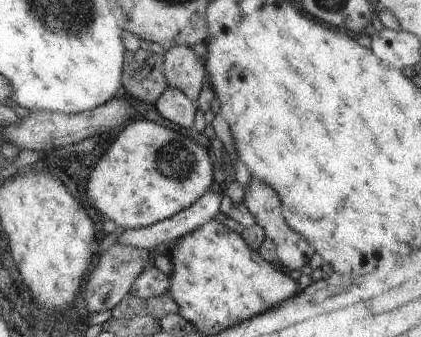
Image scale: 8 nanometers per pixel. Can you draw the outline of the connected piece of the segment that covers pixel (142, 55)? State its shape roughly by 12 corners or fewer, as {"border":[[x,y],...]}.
{"border":[[124,53],[122,87],[152,104],[166,86],[163,56]]}

